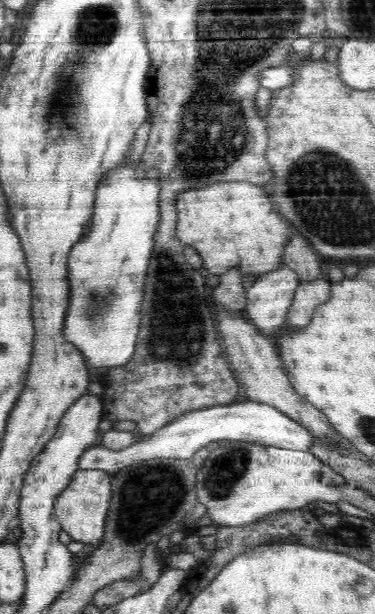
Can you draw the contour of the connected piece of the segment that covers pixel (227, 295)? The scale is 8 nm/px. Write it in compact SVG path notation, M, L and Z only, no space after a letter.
M231 268L231 272L225 272L221 276L221 284L213 291L212 298L210 302L213 308L223 307L229 311L241 312L247 304L241 271Z

